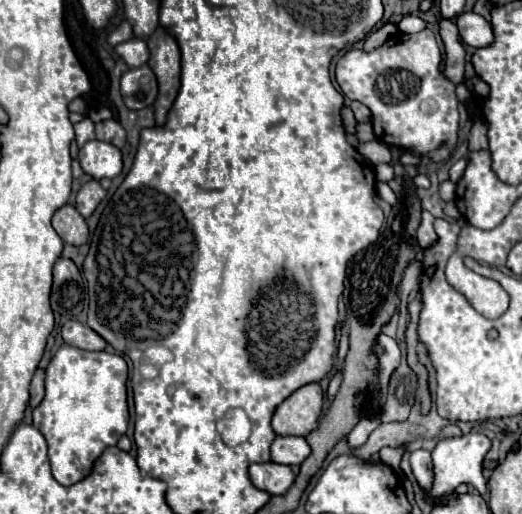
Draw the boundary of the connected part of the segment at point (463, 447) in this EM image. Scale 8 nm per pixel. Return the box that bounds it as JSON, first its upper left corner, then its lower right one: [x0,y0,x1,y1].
[427,434,491,498]

